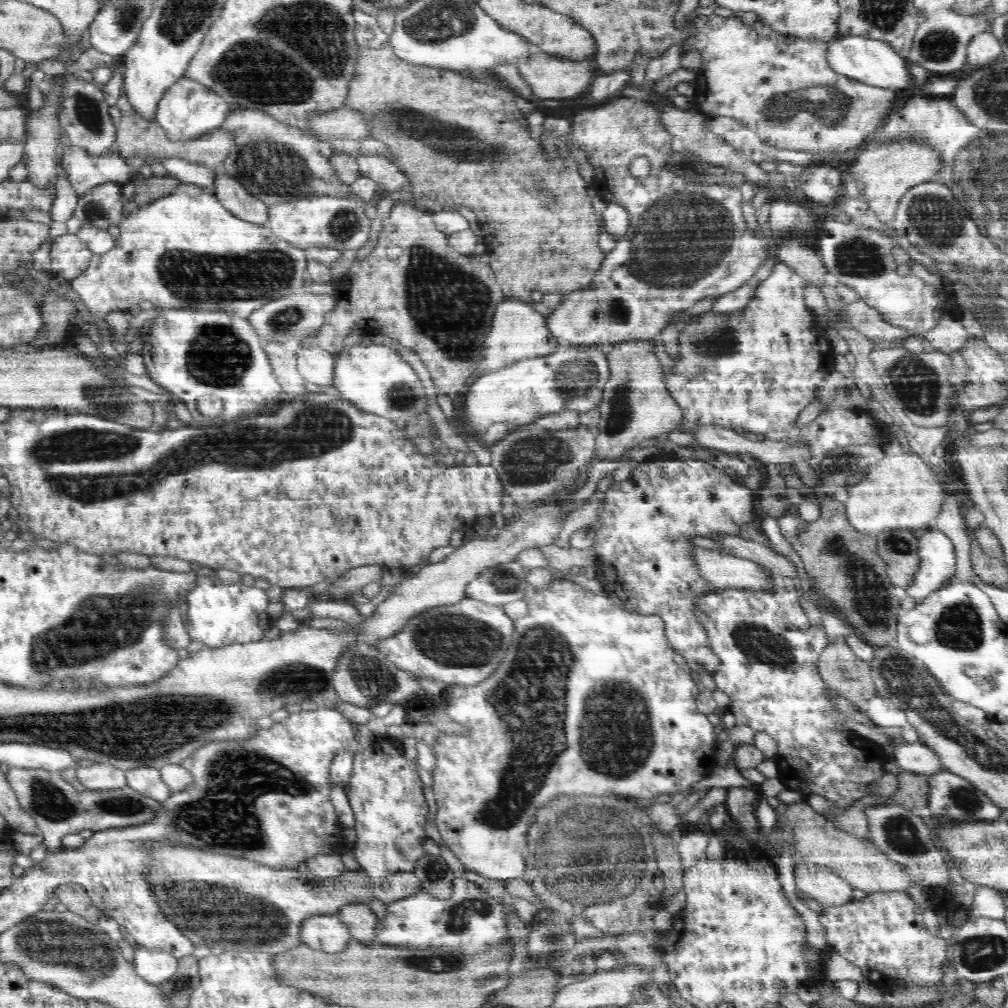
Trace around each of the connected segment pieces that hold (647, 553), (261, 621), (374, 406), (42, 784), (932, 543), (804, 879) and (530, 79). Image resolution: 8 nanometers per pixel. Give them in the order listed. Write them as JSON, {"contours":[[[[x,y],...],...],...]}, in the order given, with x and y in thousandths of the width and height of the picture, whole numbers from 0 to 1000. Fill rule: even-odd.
{"contours":[[[[656,449],[655,452],[647,454],[646,456],[637,457],[627,468],[624,473],[621,472],[617,478],[609,478],[604,482],[604,485],[598,490],[598,501],[593,509],[593,516],[589,519],[595,526],[591,526],[591,539],[589,539],[589,546],[593,552],[591,566],[595,570],[596,578],[600,583],[602,590],[612,591],[625,605],[629,605],[632,608],[638,610],[653,610],[660,619],[660,626],[664,638],[668,641],[668,644],[681,654],[688,655],[693,661],[702,668],[702,670],[708,670],[715,661],[714,653],[710,651],[709,647],[704,644],[704,636],[702,636],[702,629],[698,620],[694,618],[694,614],[690,614],[688,610],[688,601],[691,599],[689,594],[691,592],[701,591],[703,588],[708,587],[703,581],[702,577],[699,577],[694,572],[691,561],[686,552],[688,541],[686,540],[686,535],[690,532],[696,534],[708,535],[709,533],[731,532],[737,522],[746,522],[748,516],[750,516],[750,504],[748,504],[748,492],[751,487],[747,487],[742,482],[737,482],[735,479],[728,477],[728,475],[722,472],[722,469],[715,467],[708,463],[708,461],[699,458],[695,455],[676,454]]],[[[212,568],[208,571],[196,571],[194,582],[184,593],[187,599],[187,630],[188,634],[201,637],[206,643],[220,643],[232,638],[254,637],[263,633],[263,627],[269,622],[270,614],[264,603],[268,599],[262,585],[254,581],[243,581],[240,577],[223,579],[223,577]]],[[[373,337],[365,343],[342,343],[331,354],[329,381],[339,394],[350,399],[357,407],[391,416],[396,420],[423,410],[423,389],[413,369],[393,346],[381,341],[379,337]]],[[[10,761],[5,768],[11,783],[17,790],[20,801],[24,803],[38,818],[43,829],[43,838],[49,845],[58,845],[62,831],[65,827],[78,826],[89,822],[93,825],[110,821],[123,821],[143,817],[151,813],[160,802],[160,796],[140,789],[125,780],[113,784],[84,784],[78,786],[71,778],[63,773],[60,765],[37,762]]],[[[923,524],[910,540],[913,552],[911,568],[894,589],[915,599],[921,591],[948,574],[946,539],[933,526]]],[[[794,855],[788,858],[788,867],[791,881],[818,900],[833,899],[846,893],[848,881],[824,861]]],[[[535,50],[524,58],[524,62],[516,63],[514,70],[516,70],[518,78],[528,88],[530,98],[548,99],[567,97],[581,91],[590,79],[590,76],[595,73],[588,63],[562,61]]]]}

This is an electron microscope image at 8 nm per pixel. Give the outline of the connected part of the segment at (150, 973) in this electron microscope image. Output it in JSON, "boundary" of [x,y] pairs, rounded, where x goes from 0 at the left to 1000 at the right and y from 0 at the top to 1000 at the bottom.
{"boundary":[[[137,938],[133,943],[131,956],[137,968],[157,977],[175,966],[177,954],[175,949],[158,941],[148,941]]]}

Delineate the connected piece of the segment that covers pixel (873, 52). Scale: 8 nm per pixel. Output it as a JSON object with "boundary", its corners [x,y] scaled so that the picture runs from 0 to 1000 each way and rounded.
{"boundary":[[[828,36],[820,42],[819,61],[827,72],[841,78],[867,85],[869,87],[885,87],[893,89],[903,83],[902,62],[893,57],[885,46],[873,40],[865,40],[860,36]]]}

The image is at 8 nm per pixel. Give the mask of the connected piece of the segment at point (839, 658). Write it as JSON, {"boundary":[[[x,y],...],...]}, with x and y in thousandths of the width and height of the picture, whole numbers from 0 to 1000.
{"boundary":[[[837,632],[827,633],[816,643],[812,664],[818,681],[830,686],[854,704],[860,694],[870,688],[863,670],[863,658],[853,655]]]}

